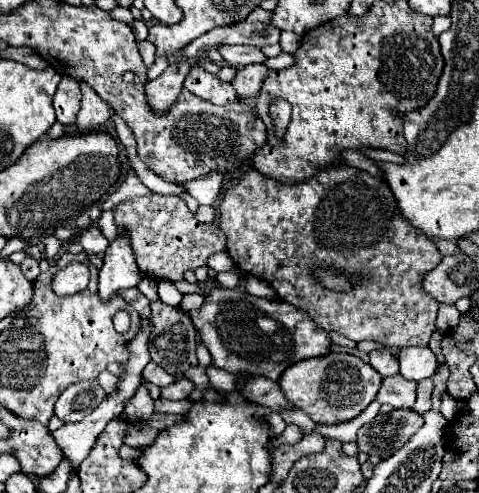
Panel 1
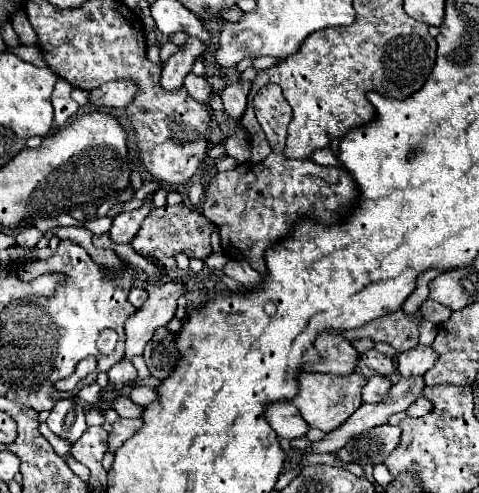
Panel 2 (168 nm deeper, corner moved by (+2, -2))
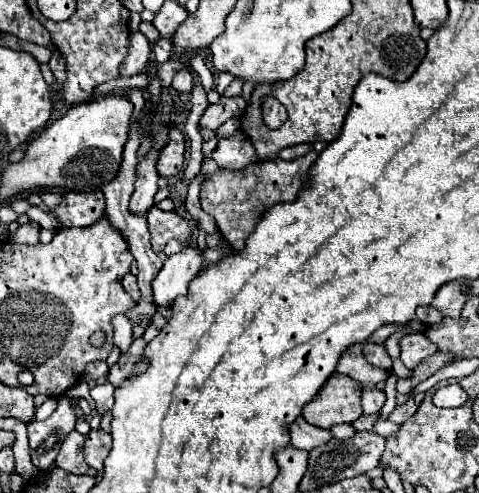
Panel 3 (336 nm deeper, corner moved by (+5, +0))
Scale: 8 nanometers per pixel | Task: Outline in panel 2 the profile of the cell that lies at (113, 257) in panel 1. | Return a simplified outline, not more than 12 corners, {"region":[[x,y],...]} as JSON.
{"region":[[152,200],[114,218],[114,242],[132,242],[142,220],[152,212]]}

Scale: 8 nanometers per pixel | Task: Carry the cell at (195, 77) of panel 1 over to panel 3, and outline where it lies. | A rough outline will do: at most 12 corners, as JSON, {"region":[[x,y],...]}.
{"region":[[179,70],[173,78],[173,88],[179,92],[193,90],[193,76]]}

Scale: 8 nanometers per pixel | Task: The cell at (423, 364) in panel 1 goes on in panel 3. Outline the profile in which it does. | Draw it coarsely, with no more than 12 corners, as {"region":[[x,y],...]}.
{"region":[[423,332],[403,336],[401,362],[411,370],[437,352]]}

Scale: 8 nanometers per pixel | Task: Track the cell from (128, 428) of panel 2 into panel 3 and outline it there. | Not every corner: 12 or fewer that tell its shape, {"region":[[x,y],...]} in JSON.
{"region":[[103,428],[85,436],[85,460],[103,468],[111,450],[111,434]]}

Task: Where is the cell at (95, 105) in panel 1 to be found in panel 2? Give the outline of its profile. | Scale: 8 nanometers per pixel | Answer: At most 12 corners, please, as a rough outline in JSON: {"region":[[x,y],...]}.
{"region":[[112,80],[90,92],[90,104],[126,108],[138,86]]}

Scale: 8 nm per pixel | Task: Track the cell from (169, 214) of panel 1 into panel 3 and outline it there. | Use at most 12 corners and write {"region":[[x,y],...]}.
{"region":[[147,210],[151,246],[163,252],[169,240],[189,244],[189,222],[175,210]]}

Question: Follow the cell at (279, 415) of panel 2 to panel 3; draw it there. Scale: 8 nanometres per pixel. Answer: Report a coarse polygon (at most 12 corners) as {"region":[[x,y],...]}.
{"region":[[303,416],[287,426],[289,444],[311,450],[331,438],[329,430]]}

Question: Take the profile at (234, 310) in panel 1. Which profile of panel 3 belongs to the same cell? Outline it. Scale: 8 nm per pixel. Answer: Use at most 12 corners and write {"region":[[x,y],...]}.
{"region":[[361,344],[349,346],[339,358],[339,374],[375,386],[387,372],[371,366]]}

